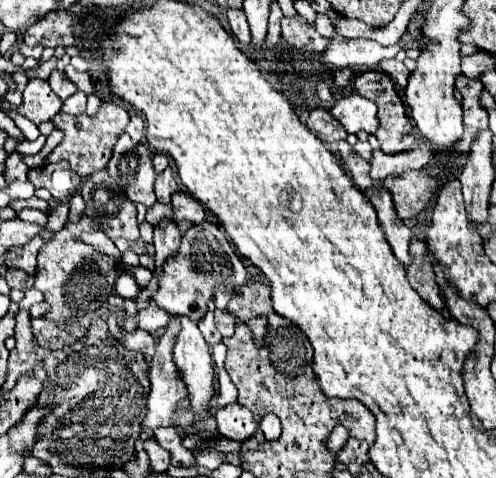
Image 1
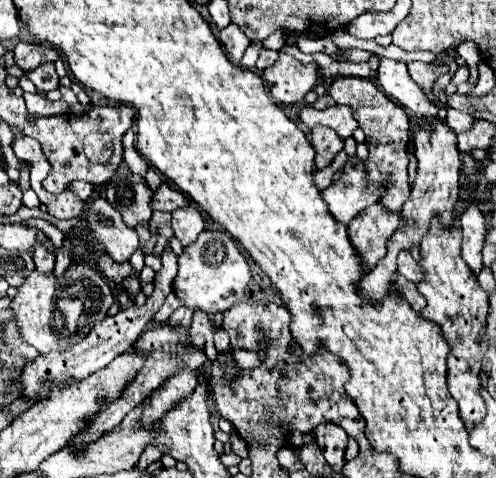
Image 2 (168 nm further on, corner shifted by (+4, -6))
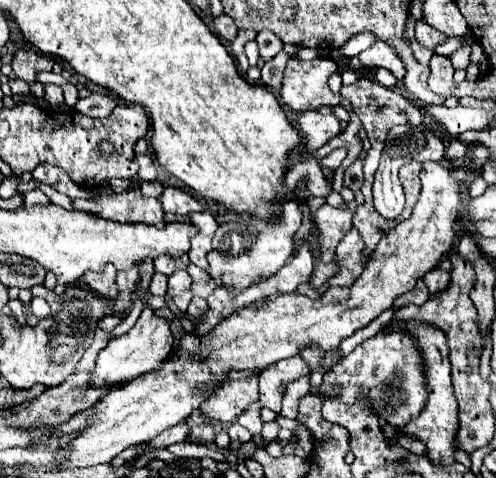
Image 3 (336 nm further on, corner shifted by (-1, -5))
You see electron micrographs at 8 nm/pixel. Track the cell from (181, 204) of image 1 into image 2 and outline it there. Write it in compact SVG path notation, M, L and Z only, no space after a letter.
M195 206L179 208L173 212L173 232L183 246L195 242L197 236L203 232L203 228L205 228L203 216Z

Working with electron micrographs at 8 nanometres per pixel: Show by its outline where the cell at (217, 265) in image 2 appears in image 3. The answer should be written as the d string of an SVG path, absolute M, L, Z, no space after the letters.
M294 201L282 203L282 211L282 219L276 219L276 223L270 225L262 223L260 219L240 217L218 227L212 239L214 249L208 253L210 275L214 275L218 285L224 285L234 293L240 293L242 289L260 283L264 277L274 275L288 261L288 257L294 255L294 235L302 225L302 211L298 211L298 203Z

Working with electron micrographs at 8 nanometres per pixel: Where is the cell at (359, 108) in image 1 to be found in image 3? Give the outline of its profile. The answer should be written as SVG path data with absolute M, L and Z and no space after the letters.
M306 111L300 115L298 125L302 131L304 151L310 151L310 153L340 133L340 123L332 113Z

